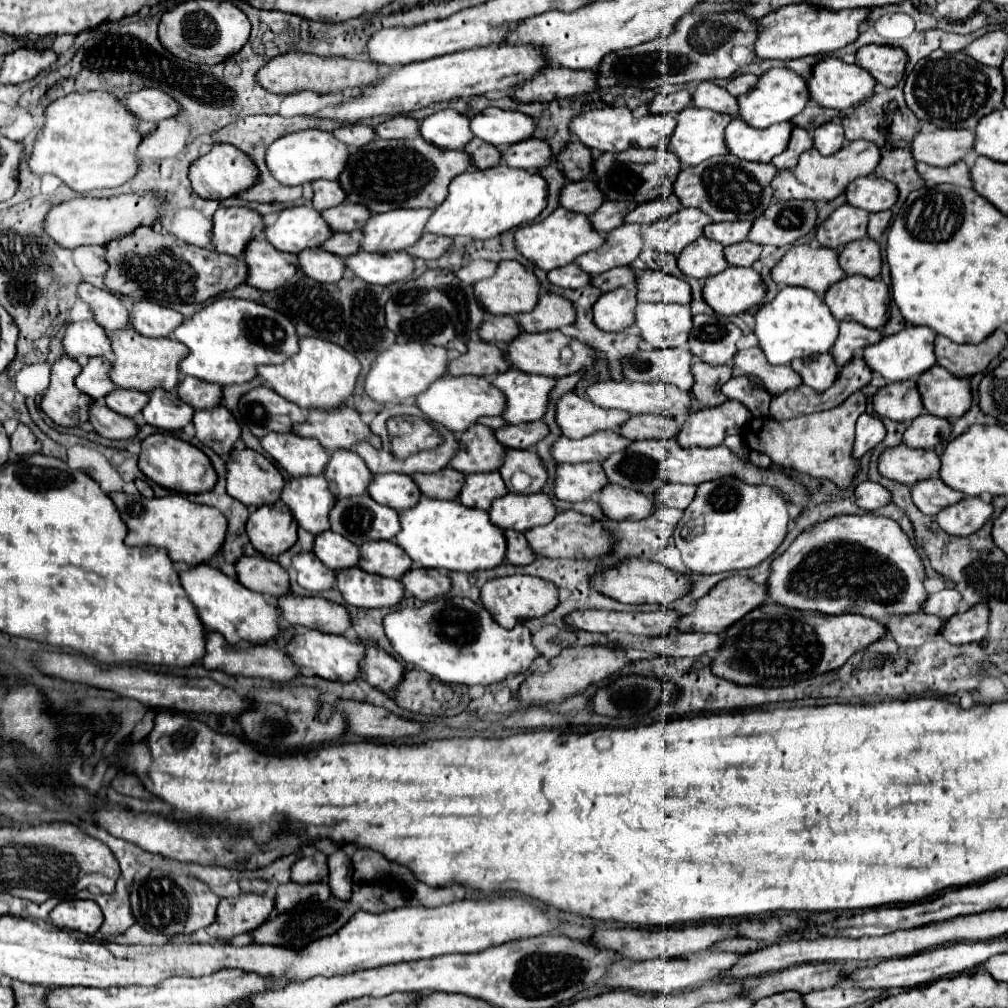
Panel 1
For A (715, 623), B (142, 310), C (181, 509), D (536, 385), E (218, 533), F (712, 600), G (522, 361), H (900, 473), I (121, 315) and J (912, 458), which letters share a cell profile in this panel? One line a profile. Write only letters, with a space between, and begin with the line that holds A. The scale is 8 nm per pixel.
A F
B
C E
D
G
H J
I

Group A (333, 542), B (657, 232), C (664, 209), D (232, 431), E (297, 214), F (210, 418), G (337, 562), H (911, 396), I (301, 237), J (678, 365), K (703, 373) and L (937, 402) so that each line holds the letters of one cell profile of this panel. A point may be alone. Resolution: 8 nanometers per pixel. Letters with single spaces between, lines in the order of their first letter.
A G
B
C
D F
E I
H
J
K
L

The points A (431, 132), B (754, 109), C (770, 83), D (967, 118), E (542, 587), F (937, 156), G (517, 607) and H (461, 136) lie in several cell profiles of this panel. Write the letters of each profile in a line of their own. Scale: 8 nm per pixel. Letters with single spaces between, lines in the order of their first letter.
A H
B C
D
E G
F

